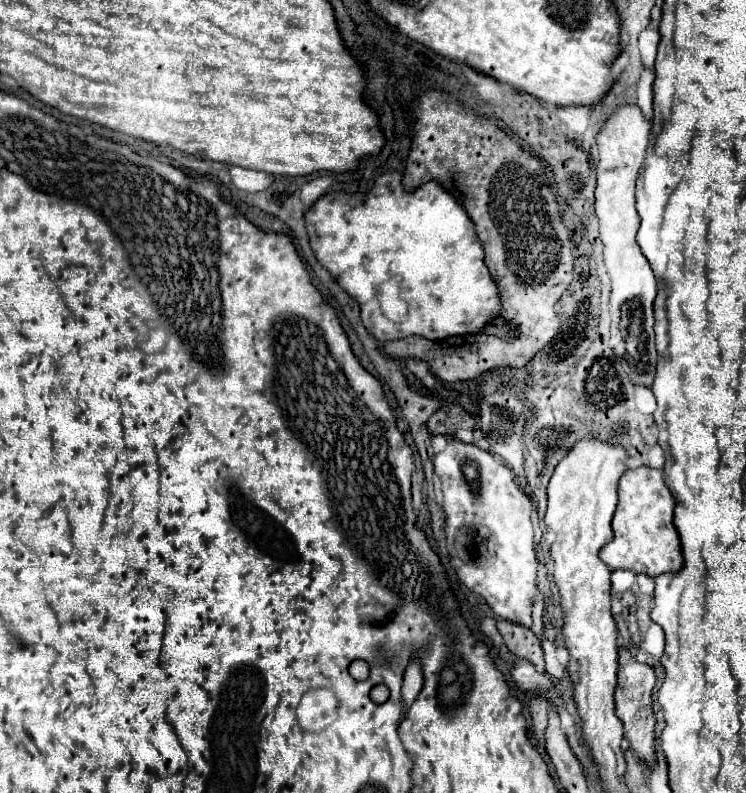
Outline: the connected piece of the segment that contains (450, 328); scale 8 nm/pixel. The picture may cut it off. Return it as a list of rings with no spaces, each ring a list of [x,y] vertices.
[[[392,168],[378,176],[374,188],[366,194],[328,192],[306,212],[306,230],[318,262],[330,272],[338,286],[360,304],[360,318],[368,334],[378,342],[414,334],[428,340],[476,334],[502,312],[500,292],[484,264],[482,242],[474,232],[474,222],[436,180],[414,192],[406,192],[402,172]]]

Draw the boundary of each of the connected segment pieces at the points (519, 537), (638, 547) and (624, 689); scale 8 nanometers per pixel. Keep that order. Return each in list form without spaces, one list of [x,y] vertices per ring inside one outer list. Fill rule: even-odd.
[[[450,440],[446,450],[434,456],[434,464],[436,464],[436,474],[440,476],[442,490],[444,490],[448,552],[460,582],[476,590],[488,602],[488,606],[498,618],[530,628],[534,598],[538,590],[538,580],[536,580],[538,558],[536,558],[536,546],[534,546],[534,528],[530,520],[532,500],[514,482],[510,468],[500,464],[500,460],[494,458],[492,454],[476,448],[474,444]]]
[[[640,466],[634,470],[626,470],[620,478],[620,486],[618,486],[618,506],[616,506],[616,514],[612,520],[612,530],[614,530],[614,540],[610,544],[606,544],[600,550],[600,560],[610,566],[612,570],[634,570],[634,572],[642,572],[648,576],[660,576],[666,572],[678,572],[678,568],[682,568],[682,550],[680,550],[680,538],[678,532],[674,528],[674,508],[676,508],[676,500],[670,494],[668,486],[664,484],[662,478],[662,470],[654,470],[648,466]]]
[[[620,648],[618,658],[618,686],[616,686],[616,716],[624,724],[624,738],[630,742],[630,748],[634,748],[634,754],[646,764],[650,770],[656,766],[656,744],[654,744],[654,730],[656,730],[656,718],[652,710],[652,688],[656,684],[656,674],[648,664],[640,664],[634,660],[634,656]]]

